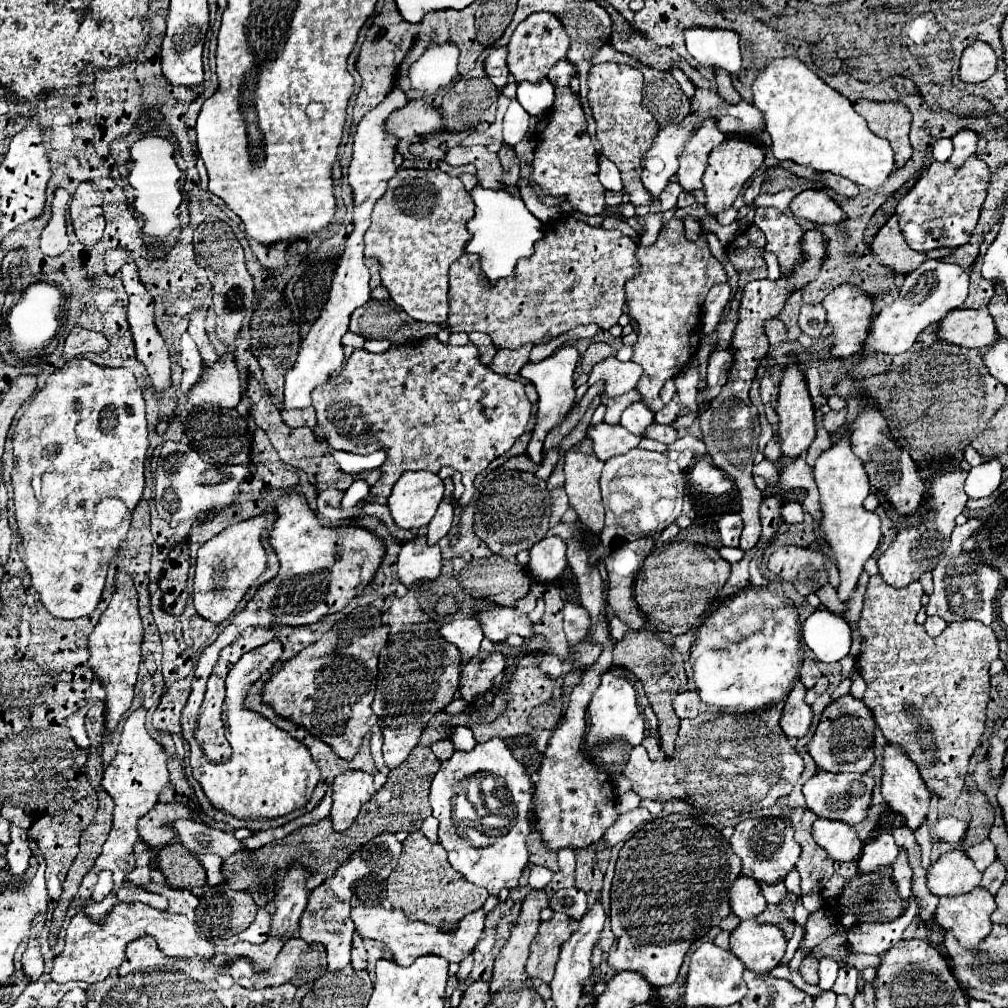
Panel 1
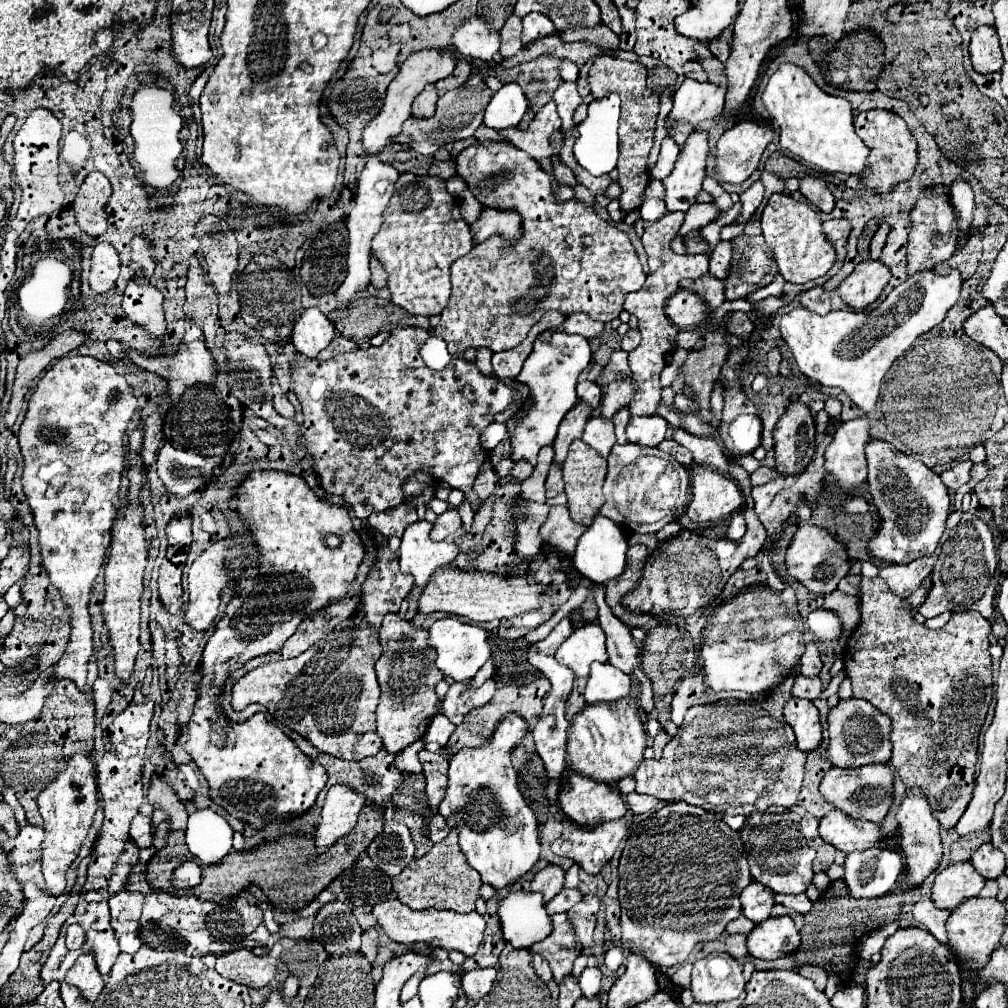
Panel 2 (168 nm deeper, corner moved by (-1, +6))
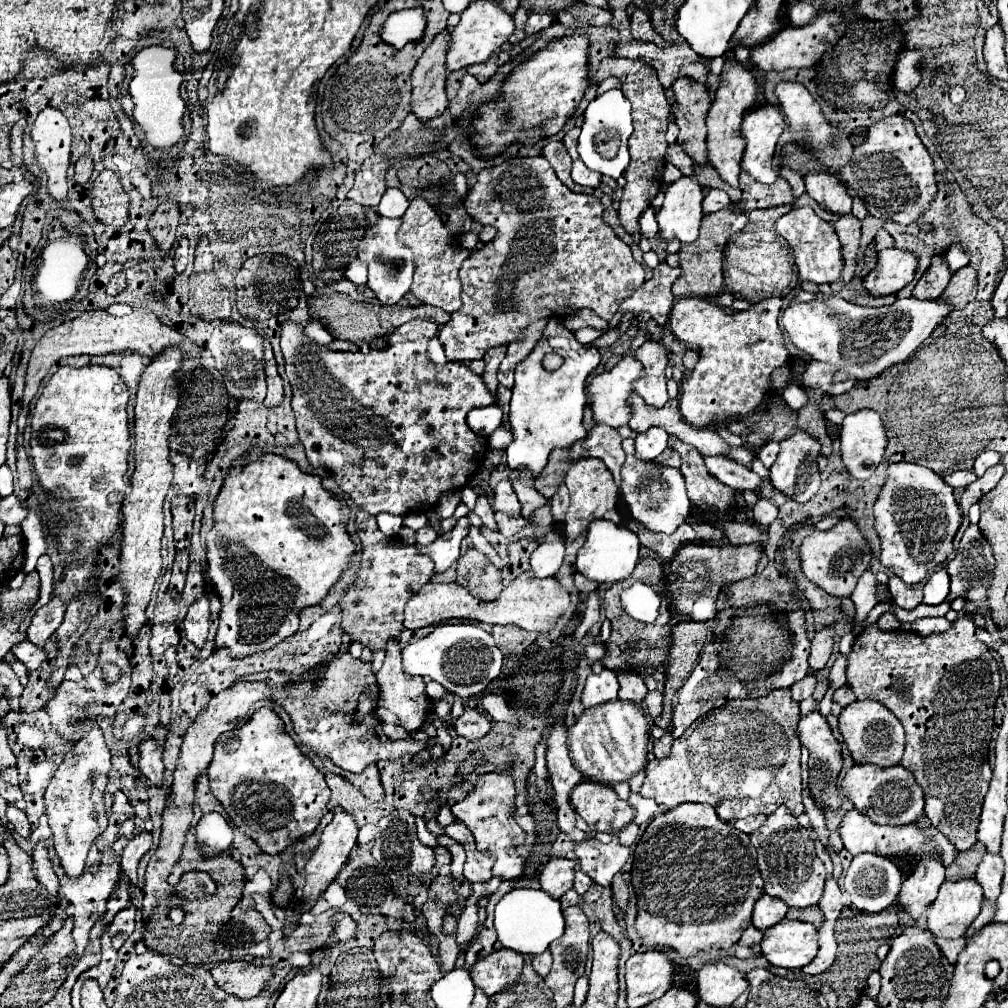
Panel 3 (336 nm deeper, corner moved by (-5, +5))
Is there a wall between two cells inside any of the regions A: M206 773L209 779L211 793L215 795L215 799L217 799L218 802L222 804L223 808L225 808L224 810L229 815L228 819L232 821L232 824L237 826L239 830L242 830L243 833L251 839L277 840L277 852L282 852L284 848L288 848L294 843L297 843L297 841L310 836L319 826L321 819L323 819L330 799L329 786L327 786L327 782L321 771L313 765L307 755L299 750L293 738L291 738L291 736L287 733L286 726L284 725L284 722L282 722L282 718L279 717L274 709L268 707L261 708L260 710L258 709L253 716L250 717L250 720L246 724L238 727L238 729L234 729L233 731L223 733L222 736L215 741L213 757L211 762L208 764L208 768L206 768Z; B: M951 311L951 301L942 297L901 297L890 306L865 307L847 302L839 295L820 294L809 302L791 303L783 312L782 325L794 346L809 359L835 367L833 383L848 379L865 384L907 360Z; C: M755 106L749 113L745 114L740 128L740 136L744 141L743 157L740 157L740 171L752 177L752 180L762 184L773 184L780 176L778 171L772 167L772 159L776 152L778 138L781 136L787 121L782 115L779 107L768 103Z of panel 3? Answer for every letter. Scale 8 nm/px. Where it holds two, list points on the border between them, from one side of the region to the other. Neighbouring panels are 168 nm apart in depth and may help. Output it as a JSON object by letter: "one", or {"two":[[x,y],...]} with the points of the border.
{"A":"one","B":"one","C":"one"}

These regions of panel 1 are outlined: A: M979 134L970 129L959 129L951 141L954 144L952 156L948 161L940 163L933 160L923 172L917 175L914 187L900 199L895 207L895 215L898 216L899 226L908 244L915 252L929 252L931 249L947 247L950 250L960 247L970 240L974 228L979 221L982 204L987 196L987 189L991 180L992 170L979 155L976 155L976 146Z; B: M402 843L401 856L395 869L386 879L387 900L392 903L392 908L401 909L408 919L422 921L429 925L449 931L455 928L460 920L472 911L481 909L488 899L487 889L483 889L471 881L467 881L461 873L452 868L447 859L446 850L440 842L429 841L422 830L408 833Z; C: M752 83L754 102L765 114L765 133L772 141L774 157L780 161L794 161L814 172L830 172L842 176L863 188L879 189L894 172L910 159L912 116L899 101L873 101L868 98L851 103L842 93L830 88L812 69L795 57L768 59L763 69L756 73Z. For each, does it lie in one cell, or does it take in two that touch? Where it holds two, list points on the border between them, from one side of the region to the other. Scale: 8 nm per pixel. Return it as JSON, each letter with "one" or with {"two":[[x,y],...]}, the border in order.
{"A":{"two":[[974,154],[971,154],[959,166],[955,166],[949,159]]},"B":"one","C":{"two":[[854,104],[853,108],[866,121],[867,126],[889,143],[893,150],[895,167]]}}

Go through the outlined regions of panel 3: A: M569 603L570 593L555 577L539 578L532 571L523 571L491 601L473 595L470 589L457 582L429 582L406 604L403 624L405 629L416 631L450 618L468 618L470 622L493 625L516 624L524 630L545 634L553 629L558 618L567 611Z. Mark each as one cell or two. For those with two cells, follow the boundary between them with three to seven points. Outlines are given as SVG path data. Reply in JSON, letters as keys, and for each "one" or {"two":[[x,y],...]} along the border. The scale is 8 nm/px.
{"A":"one"}

